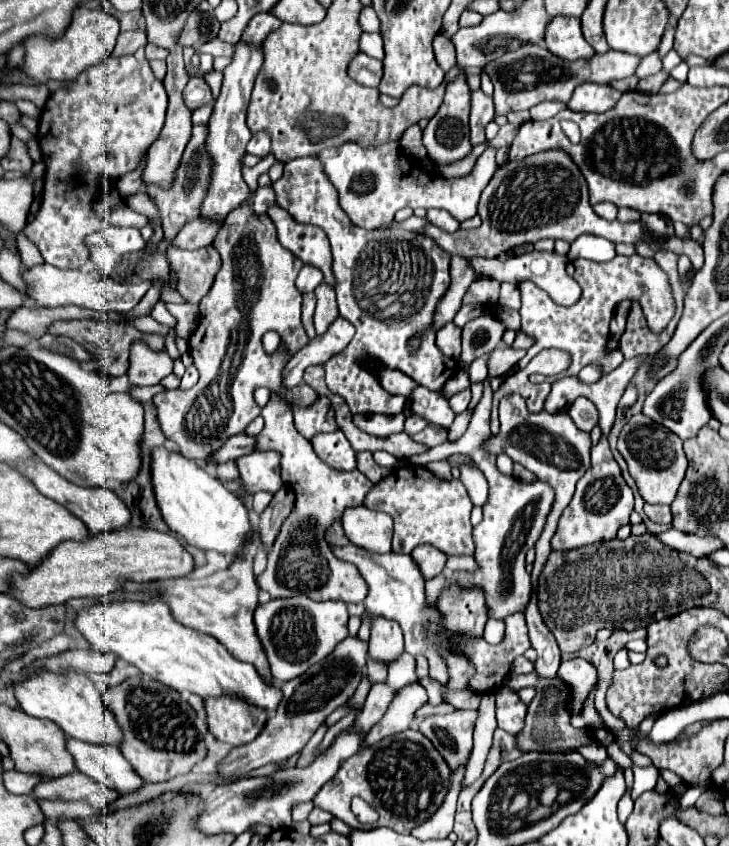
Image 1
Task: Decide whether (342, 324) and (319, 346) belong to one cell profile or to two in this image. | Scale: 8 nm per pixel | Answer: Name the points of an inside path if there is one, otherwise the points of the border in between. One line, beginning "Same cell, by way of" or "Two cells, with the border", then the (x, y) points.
Same cell, by way of (342, 343)

